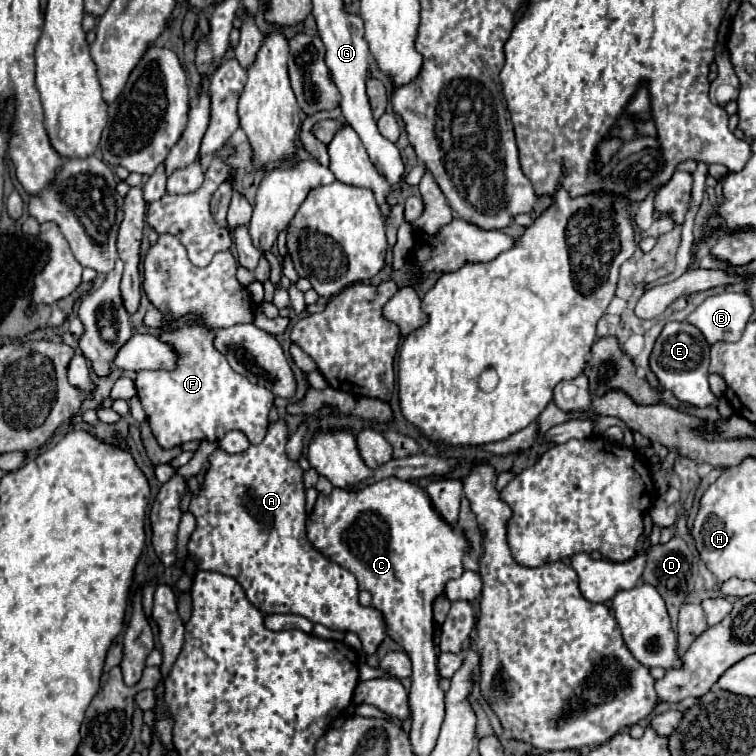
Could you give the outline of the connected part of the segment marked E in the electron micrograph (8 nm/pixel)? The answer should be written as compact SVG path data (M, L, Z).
M686 321L668 323L662 329L650 357L650 367L656 373L662 389L672 391L682 403L694 407L710 407L716 403L716 395L710 391L708 385L708 375L710 375L708 365L710 365L710 345L702 337L702 333Z

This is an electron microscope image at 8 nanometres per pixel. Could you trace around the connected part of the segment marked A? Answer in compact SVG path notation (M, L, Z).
M278 419L268 425L268 433L262 443L250 445L246 451L230 455L216 449L208 457L208 471L200 485L200 491L192 495L190 513L196 517L196 529L188 541L188 553L198 569L218 571L236 579L246 599L262 613L294 613L320 623L332 631L352 631L362 641L362 655L370 655L378 649L386 637L386 625L380 611L362 607L358 603L356 577L318 553L306 539L306 487L302 481L302 467L286 455L288 425Z

